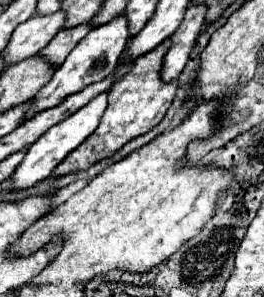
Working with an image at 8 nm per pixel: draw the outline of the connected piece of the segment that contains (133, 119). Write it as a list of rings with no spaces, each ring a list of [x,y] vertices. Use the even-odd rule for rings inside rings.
[[[163,42],[157,50],[151,50],[149,54],[145,54],[145,58],[137,60],[137,66],[133,66],[133,70],[129,70],[129,74],[125,74],[125,78],[121,78],[119,82],[115,82],[111,86],[109,104],[101,116],[97,130],[83,144],[79,144],[73,152],[69,152],[65,156],[65,160],[53,170],[55,178],[73,174],[79,170],[87,170],[89,166],[93,166],[105,158],[111,158],[127,142],[149,132],[153,126],[157,126],[163,120],[163,116],[165,116],[167,108],[171,106],[175,92],[177,92],[177,80],[171,84],[165,84],[165,82],[161,82],[161,76],[159,76],[165,50],[169,50],[169,42]]]

